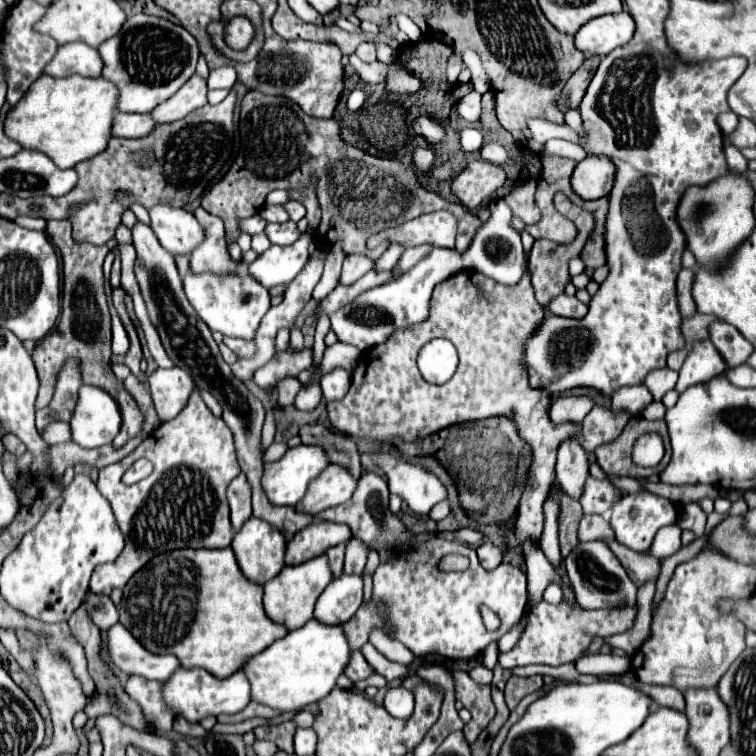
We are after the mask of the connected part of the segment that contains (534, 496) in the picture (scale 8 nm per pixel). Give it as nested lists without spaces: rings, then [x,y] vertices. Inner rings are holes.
[[[525,267],[523,279],[513,285],[435,285],[431,297],[429,317],[423,323],[411,325],[407,329],[395,329],[391,337],[383,345],[375,345],[361,355],[361,365],[353,371],[353,381],[349,393],[341,401],[327,403],[327,419],[331,427],[345,435],[355,435],[377,445],[389,443],[391,439],[401,441],[417,441],[425,439],[449,425],[487,419],[495,415],[511,417],[517,423],[517,431],[523,441],[527,441],[533,449],[533,465],[529,473],[527,487],[521,497],[519,515],[515,521],[515,537],[517,545],[523,549],[525,541],[531,539],[539,543],[543,533],[543,503],[549,495],[549,485],[555,483],[555,461],[557,449],[561,441],[581,437],[581,425],[577,423],[553,423],[549,417],[553,397],[545,389],[533,389],[529,385],[529,371],[525,367],[525,341],[535,335],[539,325],[545,319],[545,309],[535,303],[533,287],[531,287],[531,271]],[[435,337],[449,339],[459,353],[459,367],[455,375],[443,385],[427,383],[417,369],[417,353],[419,349]]]

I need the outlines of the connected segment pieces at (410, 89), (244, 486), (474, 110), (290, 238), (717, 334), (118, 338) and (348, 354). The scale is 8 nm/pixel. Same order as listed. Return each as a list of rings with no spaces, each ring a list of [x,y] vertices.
[[[391,63],[387,65],[385,87],[389,93],[395,93],[395,95],[413,95],[423,87],[423,81],[411,75],[409,71],[405,71],[401,65]]]
[[[239,473],[227,487],[227,501],[231,507],[233,529],[239,531],[243,523],[251,517],[251,485],[245,473]]]
[[[473,91],[471,95],[465,95],[457,103],[457,113],[461,119],[465,119],[473,125],[479,123],[479,119],[481,119],[481,95],[477,91]]]
[[[287,221],[287,223],[269,223],[265,227],[265,235],[273,245],[291,245],[293,241],[297,241],[301,233],[293,221]]]
[[[713,321],[709,325],[709,339],[731,367],[745,363],[745,359],[753,353],[753,345],[725,321]]]
[[[111,309],[111,317],[113,317],[113,355],[125,355],[129,351],[127,331],[115,309]]]
[[[341,342],[326,347],[323,360],[320,364],[321,375],[329,373],[335,367],[343,367],[347,371],[353,371],[359,353],[361,351],[357,347]]]

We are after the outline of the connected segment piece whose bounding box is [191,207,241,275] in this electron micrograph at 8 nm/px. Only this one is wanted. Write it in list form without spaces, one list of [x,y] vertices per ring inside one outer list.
[[[203,207],[195,209],[197,221],[205,225],[207,237],[191,253],[191,271],[195,275],[201,273],[211,273],[211,275],[235,275],[241,271],[241,263],[233,261],[233,257],[227,251],[227,241],[225,241],[225,225],[219,217],[207,213]]]

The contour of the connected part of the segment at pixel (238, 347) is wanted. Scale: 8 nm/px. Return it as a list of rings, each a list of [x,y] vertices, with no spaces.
[[[223,337],[223,343],[233,351],[237,353],[239,357],[253,357],[255,355],[255,343],[251,341],[241,341],[241,339],[235,339],[235,337]]]

